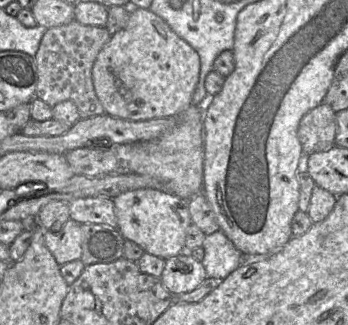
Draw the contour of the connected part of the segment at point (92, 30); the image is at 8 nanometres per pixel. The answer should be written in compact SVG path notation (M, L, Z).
M76 20L48 28L34 56L37 70L35 97L50 107L70 100L77 106L81 119L104 114L105 110L94 90L92 67L99 52L111 37L105 27L83 25Z

